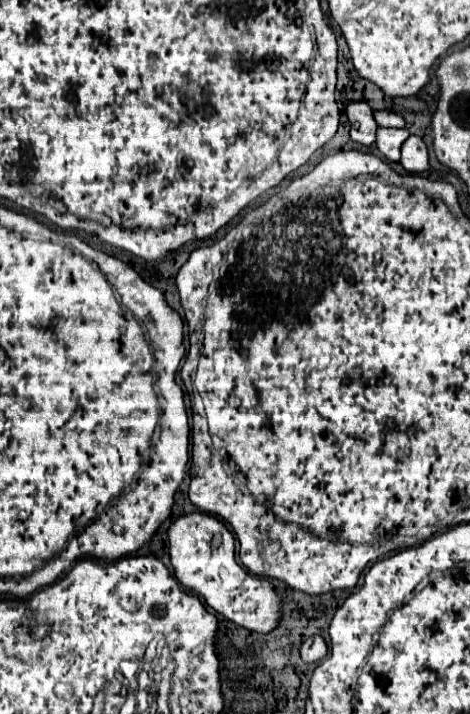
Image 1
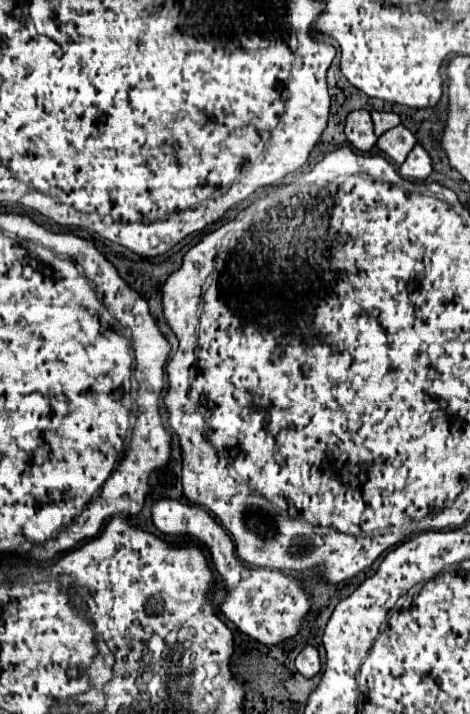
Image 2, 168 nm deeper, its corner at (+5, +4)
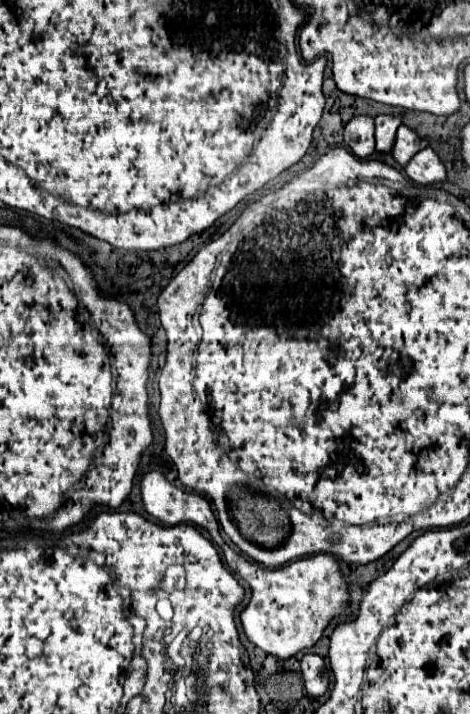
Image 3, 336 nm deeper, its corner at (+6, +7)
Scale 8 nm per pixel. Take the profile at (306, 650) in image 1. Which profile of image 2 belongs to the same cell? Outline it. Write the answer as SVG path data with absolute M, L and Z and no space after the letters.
M305 646L301 650L301 654L297 656L297 670L305 676L305 678L313 678L321 672L321 660L319 660L319 652L313 646Z

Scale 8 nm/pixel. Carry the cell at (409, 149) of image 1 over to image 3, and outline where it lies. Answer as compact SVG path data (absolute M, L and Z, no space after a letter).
M432 147L418 151L404 169L406 169L406 175L418 185L432 185L446 179L446 169L438 159L438 155L432 151Z

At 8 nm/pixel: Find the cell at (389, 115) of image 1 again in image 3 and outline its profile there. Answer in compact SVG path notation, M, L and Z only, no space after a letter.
M378 115L376 117L376 151L392 149L398 127L400 127L400 119L394 115Z

